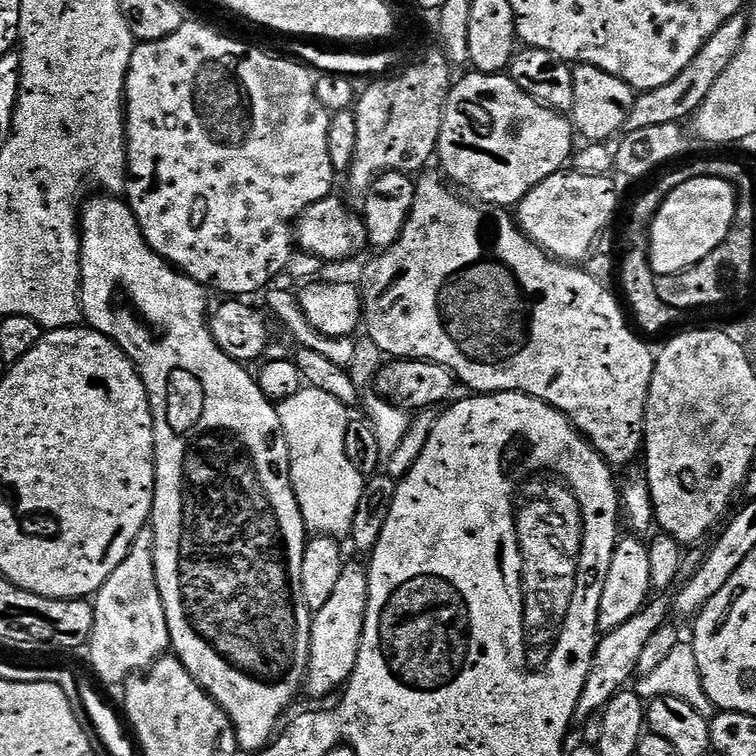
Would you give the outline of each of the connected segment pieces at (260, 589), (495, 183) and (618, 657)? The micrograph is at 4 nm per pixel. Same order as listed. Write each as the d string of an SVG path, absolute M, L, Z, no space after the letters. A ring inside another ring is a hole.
M100 194L104 196L96 196L93 200L85 199L82 204L82 211L78 216L78 231L80 234L80 291L78 299L80 301L80 310L82 320L87 327L94 332L101 332L105 338L114 341L122 351L126 353L128 359L136 366L136 373L140 376L144 388L148 391L148 401L152 407L152 429L154 430L154 442L156 443L156 485L154 486L154 498L152 499L152 515L150 517L150 526L156 535L156 546L152 553L154 554L154 562L156 563L156 577L158 578L158 590L162 594L162 606L166 610L166 622L168 623L168 638L170 641L171 651L186 666L186 670L190 670L190 674L201 686L205 688L210 695L224 707L230 719L232 719L232 727L236 730L236 742L241 749L244 748L252 754L259 753L261 748L268 747L270 741L277 735L278 725L281 723L280 715L287 710L292 704L292 699L296 695L301 695L304 686L304 676L308 673L308 659L310 658L310 630L312 629L312 618L314 613L306 606L306 598L302 594L302 558L304 557L304 545L306 543L306 529L304 527L303 514L300 512L299 504L295 498L295 492L291 484L291 452L287 448L286 434L283 433L282 422L280 421L280 413L277 405L262 392L257 384L257 377L243 363L230 359L219 348L218 343L214 340L209 328L210 306L208 308L208 296L204 285L197 280L191 280L190 277L184 275L179 268L171 265L164 260L156 251L148 245L146 238L142 234L142 230L136 221L136 215L132 213L132 209L128 207L123 199L117 198L112 194Z
M475 70L469 73L469 76L464 76L461 80L459 77L448 94L438 145L439 167L453 185L461 184L462 187L469 188L474 195L485 200L485 205L519 205L524 196L534 190L534 186L561 171L567 165L564 164L567 160L569 163L574 152L574 125L565 113L555 112L553 108L547 108L530 98L530 94L523 92L514 83L511 75ZM468 148L473 148L484 156L468 156Z
M664 598L656 599L645 604L641 612L634 614L634 618L630 618L630 622L622 622L622 626L618 626L613 632L603 633L597 639L596 653L592 655L592 665L588 671L588 677L584 683L582 694L576 703L575 719L577 721L588 720L592 715L595 717L619 692L625 691L633 683L634 677L637 675L639 659L642 655L642 650L646 647L646 642L669 619L669 601L667 604Z

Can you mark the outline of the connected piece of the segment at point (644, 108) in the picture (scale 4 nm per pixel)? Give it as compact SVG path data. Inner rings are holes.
M744 14L731 16L708 39L706 46L702 46L702 50L694 58L694 62L690 62L690 66L686 66L686 70L682 70L682 74L678 74L678 78L674 78L674 82L666 82L666 86L658 86L649 92L639 93L628 115L627 131L633 132L663 124L680 124L684 122L684 119L694 117L702 106L703 100L710 94L711 86L721 77L731 59L738 54L743 36L746 34L747 20L747 15Z

